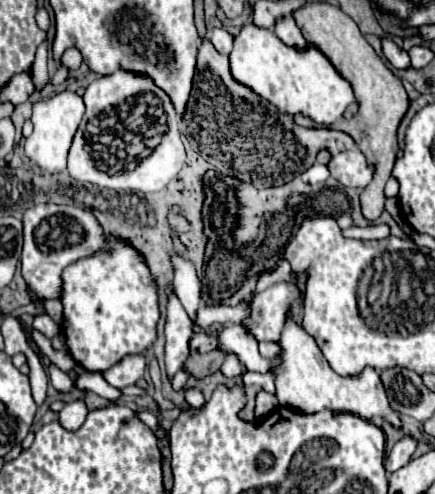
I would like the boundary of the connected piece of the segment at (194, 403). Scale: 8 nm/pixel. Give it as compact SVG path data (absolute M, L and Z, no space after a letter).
M186 387L184 389L184 401L190 405L190 407L200 407L204 403L204 395L198 387Z

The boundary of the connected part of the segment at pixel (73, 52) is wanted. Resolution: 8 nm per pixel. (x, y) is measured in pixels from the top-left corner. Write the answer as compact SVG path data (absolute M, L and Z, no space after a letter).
M70 47L70 49L64 51L64 55L62 55L62 65L64 67L68 67L72 71L72 69L78 69L80 63L82 63L82 53L76 47Z

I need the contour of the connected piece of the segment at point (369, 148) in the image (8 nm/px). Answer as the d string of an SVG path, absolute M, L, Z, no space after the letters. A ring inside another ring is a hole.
M308 1L300 9L296 9L292 15L294 15L294 21L300 27L304 39L308 43L312 43L314 47L318 47L320 51L324 51L324 55L332 61L332 65L338 69L338 73L342 73L342 77L346 77L354 85L354 95L360 103L360 111L354 119L334 125L334 129L342 129L344 133L348 133L356 141L360 151L366 155L366 159L376 167L374 179L360 195L364 217L374 221L384 211L384 201L386 201L384 185L386 185L388 177L392 175L392 167L394 167L396 153L398 153L398 125L402 123L402 119L408 111L410 99L406 95L402 81L384 65L384 61L376 55L372 45L360 33L358 25L340 7L334 7L334 5L322 3L322 1L316 1L316 3ZM376 59L378 59L378 85L374 81Z

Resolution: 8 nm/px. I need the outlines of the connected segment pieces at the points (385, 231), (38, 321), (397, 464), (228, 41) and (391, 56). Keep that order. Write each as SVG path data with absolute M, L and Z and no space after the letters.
M370 223L368 227L352 227L352 229L342 229L344 237L354 237L354 239L386 239L390 237L390 227L386 223Z
M40 313L40 315L36 315L34 317L34 323L32 323L32 327L34 329L38 329L40 333L44 333L46 337L56 337L58 335L58 325L46 315L46 313Z
M404 435L404 437L392 447L392 451L390 451L388 459L386 459L386 471L392 473L392 471L400 469L402 465L406 465L406 463L410 461L412 453L416 451L416 447L418 447L416 437L412 437L412 435Z
M214 29L214 31L208 33L208 39L212 41L212 45L216 47L218 53L222 53L222 55L228 55L230 53L230 49L232 49L232 35L228 31Z
M382 37L382 51L384 57L396 67L396 69L404 69L410 65L410 57L406 51L402 51L402 47L398 47L390 37Z

